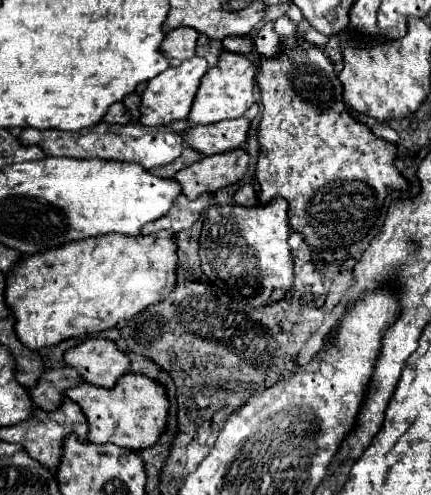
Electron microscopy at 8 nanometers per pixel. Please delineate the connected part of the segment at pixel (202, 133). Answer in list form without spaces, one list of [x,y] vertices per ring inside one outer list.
[[[235,118],[207,126],[193,126],[183,132],[183,138],[191,148],[209,156],[241,148],[247,142],[247,132],[249,122],[245,118]]]

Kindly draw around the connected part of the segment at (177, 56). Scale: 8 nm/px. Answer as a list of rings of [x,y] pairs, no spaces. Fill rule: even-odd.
[[[175,28],[167,34],[167,38],[161,44],[163,54],[169,56],[171,66],[177,66],[177,62],[183,62],[191,56],[195,56],[199,32],[195,28]]]

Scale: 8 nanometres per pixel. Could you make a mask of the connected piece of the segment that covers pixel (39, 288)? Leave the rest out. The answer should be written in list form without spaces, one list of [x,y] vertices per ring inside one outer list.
[[[159,230],[155,234],[147,234],[147,236],[123,236],[123,234],[101,234],[101,236],[93,236],[93,238],[85,238],[85,240],[77,240],[71,244],[65,244],[63,248],[51,248],[47,252],[39,252],[35,256],[23,256],[23,264],[15,264],[15,272],[7,274],[7,304],[11,304],[11,310],[17,318],[17,336],[23,344],[27,344],[33,350],[41,350],[45,346],[53,346],[59,344],[67,338],[77,338],[77,336],[85,336],[91,332],[101,332],[107,328],[117,326],[121,320],[131,320],[133,316],[137,316],[139,312],[147,310],[153,304],[159,304],[169,292],[173,292],[175,284],[177,284],[177,242],[175,242],[175,234],[173,232],[165,232]]]

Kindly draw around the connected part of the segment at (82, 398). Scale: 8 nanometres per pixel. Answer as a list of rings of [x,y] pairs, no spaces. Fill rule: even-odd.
[[[125,374],[119,378],[115,388],[101,388],[93,384],[81,384],[65,392],[67,398],[81,404],[83,414],[89,422],[89,440],[95,444],[117,444],[127,450],[143,450],[157,444],[167,432],[169,396],[165,386],[143,374]]]

